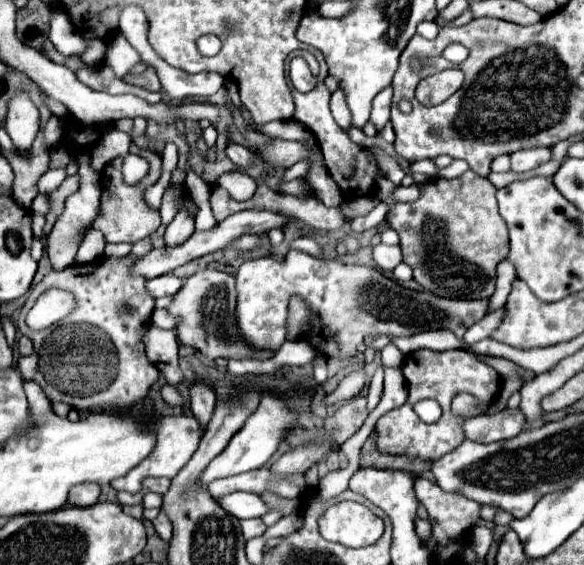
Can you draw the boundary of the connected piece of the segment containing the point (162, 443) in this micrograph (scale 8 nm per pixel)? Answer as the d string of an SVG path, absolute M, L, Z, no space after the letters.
M154 415L150 419L150 423L154 425L154 433L156 433L156 447L154 451L142 461L138 463L134 469L130 469L124 477L118 477L114 481L110 481L110 485L116 491L130 491L130 493L138 493L140 491L140 483L146 477L168 477L174 479L178 475L178 471L188 463L188 459L192 457L192 453L196 451L200 437L202 437L202 429L198 425L196 419L192 417L174 417L174 415Z

